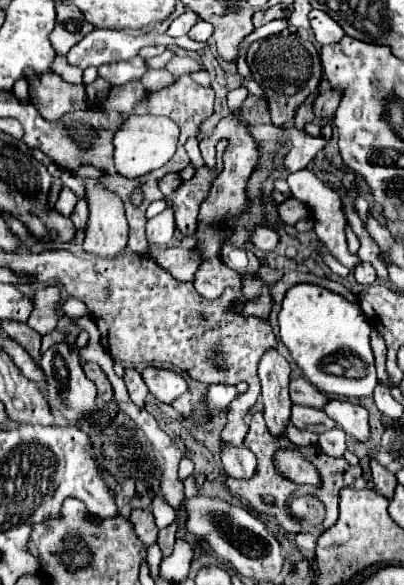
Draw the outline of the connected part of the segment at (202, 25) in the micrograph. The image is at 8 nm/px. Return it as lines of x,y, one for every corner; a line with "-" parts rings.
199,20
191,30
189,30
189,38
193,40
199,40
199,42
205,42
205,40
211,40
213,36
213,26
205,20

